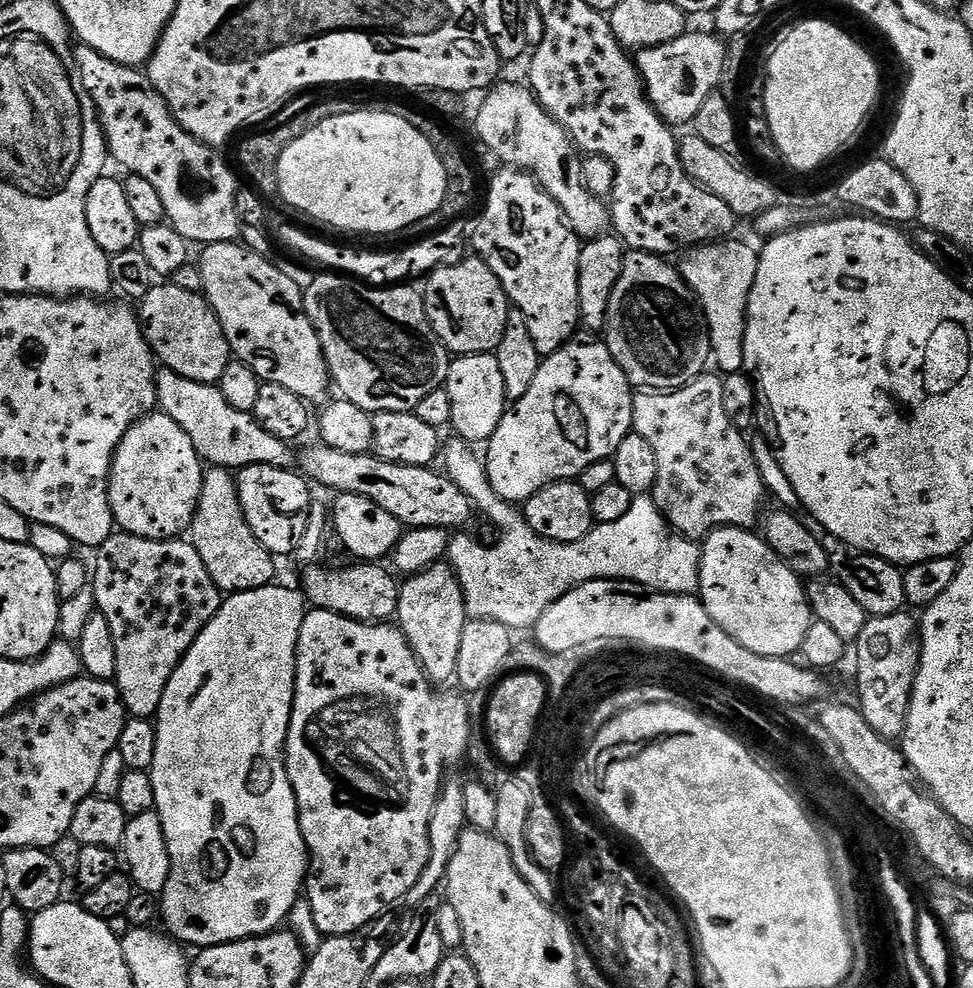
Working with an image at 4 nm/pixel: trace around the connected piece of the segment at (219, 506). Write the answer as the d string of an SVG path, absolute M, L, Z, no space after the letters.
M212 466L205 471L190 539L221 593L249 592L269 587L275 581L272 579L276 576L277 557L268 552L258 538L254 538L254 530L250 530L246 522L246 514L242 514L242 502L238 502L235 475L229 469Z

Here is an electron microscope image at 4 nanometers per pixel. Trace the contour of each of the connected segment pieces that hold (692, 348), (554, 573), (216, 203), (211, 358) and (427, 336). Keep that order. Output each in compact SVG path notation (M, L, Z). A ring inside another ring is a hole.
M629 251L624 257L622 274L618 278L618 286L614 286L614 294L608 307L608 323L606 325L606 343L610 354L622 366L629 382L636 390L671 390L689 384L705 371L710 364L712 347L710 334L704 312L692 287L680 277L679 267L663 256L655 256L653 252Z
M452 438L452 441L445 443L442 448L442 465L443 471L453 482L458 486L458 490L462 490L462 494L466 494L466 498L470 498L473 502L475 511L480 512L488 520L493 520L498 527L504 528L504 533L500 536L500 541L497 544L492 544L487 548L484 544L479 544L472 536L460 536L464 534L456 534L451 537L448 544L448 550L446 553L447 563L452 565L453 570L456 571L456 577L458 582L462 586L462 594L464 595L464 601L468 607L469 617L477 620L493 620L494 622L502 622L510 629L519 630L519 628L531 629L538 622L538 618L550 607L554 602L558 602L558 598L562 598L571 588L577 588L579 584L585 584L586 582L594 582L595 580L632 580L636 584L640 584L646 589L653 592L669 592L675 596L691 596L699 593L700 591L700 548L697 541L688 540L686 537L680 535L671 524L668 523L668 519L661 514L658 510L655 500L651 495L645 494L643 496L633 496L632 505L630 510L623 518L618 518L618 522L606 522L605 524L596 524L590 530L590 534L586 534L586 538L582 538L578 542L570 542L569 544L559 544L553 540L547 540L539 536L534 530L530 530L530 526L524 520L521 509L508 503L508 501L498 498L498 494L494 494L494 490L490 486L490 478L486 474L486 466L484 465L484 456L481 453L476 453L471 443L467 440L459 438Z
M77 43L75 50L76 67L82 78L82 86L86 86L86 94L90 94L96 107L96 115L100 117L100 129L104 132L111 159L117 160L125 168L125 173L146 178L146 182L154 185L154 190L158 190L162 198L167 223L171 224L174 230L178 230L184 240L193 245L200 244L199 246L239 241L242 217L236 201L238 184L234 168L232 173L231 166L220 157L221 153L217 149L203 144L198 138L182 130L182 126L166 106L162 94L154 90L147 75L139 67L108 60L88 44Z
M171 282L157 283L156 288L139 301L138 315L152 355L163 367L194 382L219 385L222 370L226 370L230 359L230 349L220 319L201 293L182 290Z
M324 274L328 276L317 275L309 288L303 289L304 293L304 312L310 318L314 330L320 339L320 345L324 351L324 357L328 363L328 374L333 385L340 387L339 395L343 399L354 402L362 410L371 412L410 412L426 398L426 394L431 394L434 390L445 387L448 379L448 366L450 363L450 353L448 348L438 338L438 334L432 329L432 323L428 321L428 315L424 309L424 297L419 291L408 286L369 286L359 279L353 278L347 274Z

